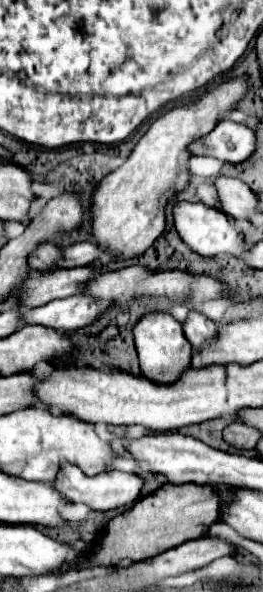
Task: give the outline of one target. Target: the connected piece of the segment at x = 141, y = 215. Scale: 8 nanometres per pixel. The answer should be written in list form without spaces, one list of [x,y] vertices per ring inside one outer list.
[[[230,79],[218,89],[208,91],[192,105],[176,107],[158,117],[142,135],[130,157],[116,171],[108,173],[92,193],[92,239],[116,259],[132,259],[142,255],[166,227],[166,205],[178,191],[188,185],[188,145],[210,133],[218,117],[236,107],[246,95],[246,79]]]

